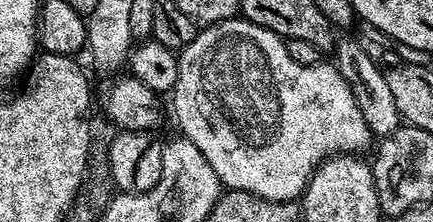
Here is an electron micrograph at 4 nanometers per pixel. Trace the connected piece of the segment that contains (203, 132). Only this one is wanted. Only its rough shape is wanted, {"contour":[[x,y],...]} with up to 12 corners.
{"contour":[[241,16],[178,54],[179,131],[288,202],[372,140],[334,64]]}

